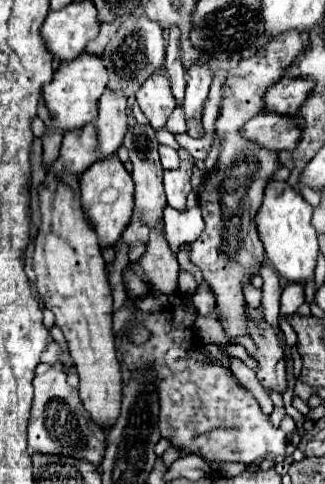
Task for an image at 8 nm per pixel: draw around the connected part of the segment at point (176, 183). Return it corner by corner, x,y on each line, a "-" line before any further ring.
180,149
180,167
176,171
166,171
164,173
164,191
168,197
168,205
174,207
176,211
186,209
186,195
192,191
190,175
192,175
192,163
190,163
190,153

